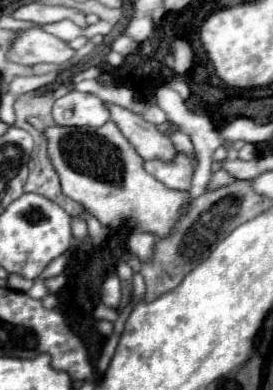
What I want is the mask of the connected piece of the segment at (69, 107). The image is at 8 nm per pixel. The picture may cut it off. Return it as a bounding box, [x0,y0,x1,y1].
[53,91,109,127]

